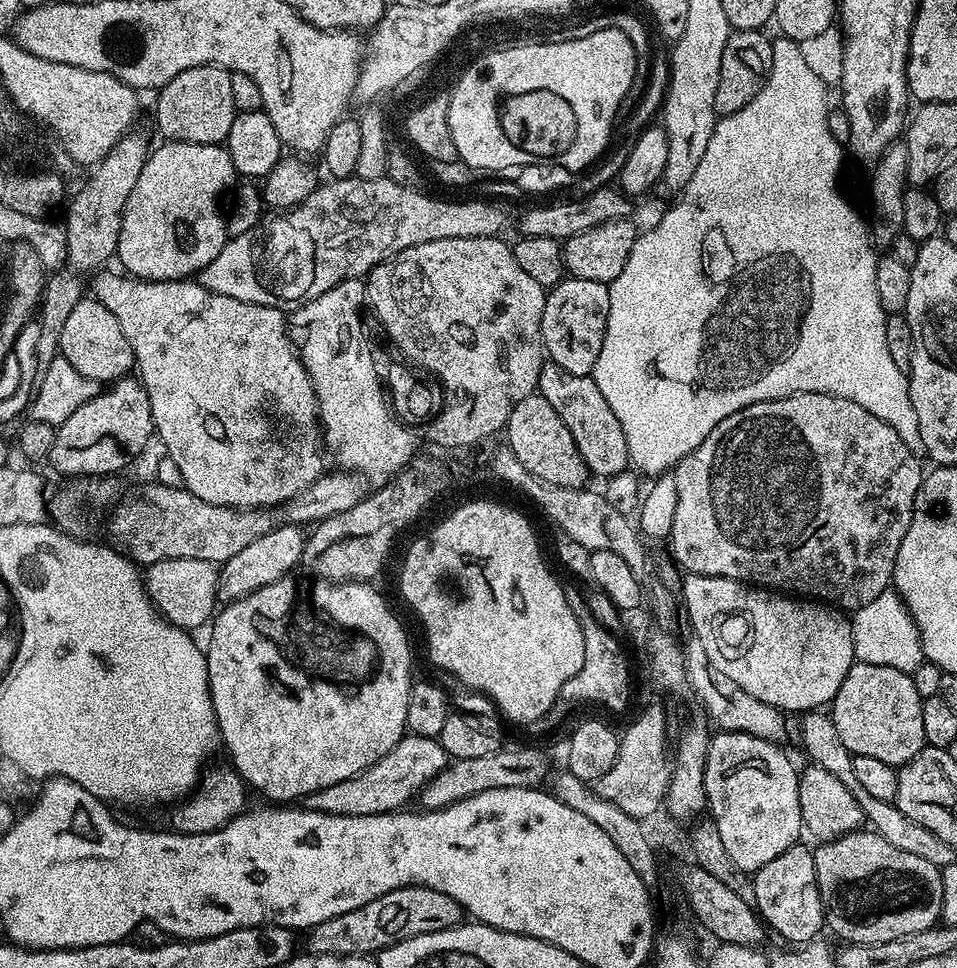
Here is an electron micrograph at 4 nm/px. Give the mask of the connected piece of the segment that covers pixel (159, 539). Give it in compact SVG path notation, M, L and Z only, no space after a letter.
M335 471L320 476L294 498L271 508L214 506L210 502L202 502L202 498L190 494L185 487L157 482L140 484L129 496L119 499L120 505L118 502L111 509L106 520L107 539L140 566L170 558L202 558L202 562L221 566L234 558L238 550L250 546L250 542L262 538L262 534L270 534L270 530L281 528L283 524L315 526L334 514L358 506L366 495L365 481L355 472Z

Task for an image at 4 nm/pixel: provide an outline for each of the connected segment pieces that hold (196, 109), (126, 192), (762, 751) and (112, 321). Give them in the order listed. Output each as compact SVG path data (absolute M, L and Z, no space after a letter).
M203 64L182 70L165 88L159 89L156 100L156 128L165 141L181 140L191 144L223 145L236 117L234 97L230 91L232 73L216 64Z
M133 130L120 139L102 158L100 163L91 169L92 177L88 184L80 188L80 193L67 205L68 221L63 221L68 248L67 267L76 272L95 273L103 269L109 259L115 257L118 238L122 230L124 207L130 198L130 190L134 190L138 182L138 174L142 174L142 166L148 161L150 143L139 130Z
M717 731L708 742L704 767L706 808L710 819L718 826L718 838L722 838L726 854L734 858L734 866L749 874L754 874L759 868L766 866L766 862L778 858L782 850L790 850L790 846L802 836L802 810L798 806L800 772L780 747L775 740L754 738L754 734L745 732Z
M82 298L78 306L70 310L70 318L62 325L59 355L64 356L78 374L101 382L125 379L136 363L136 355L132 353L130 342L126 342L126 334L122 334L122 326L118 326L118 318L95 298Z

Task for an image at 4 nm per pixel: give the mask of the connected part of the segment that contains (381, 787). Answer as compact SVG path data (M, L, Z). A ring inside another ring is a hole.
M406 734L374 766L359 772L354 778L346 778L346 782L334 782L334 786L326 786L314 794L303 797L303 807L314 812L326 814L344 814L346 816L365 816L366 814L382 814L403 809L410 800L415 801L420 791L450 763L450 757L444 751L439 739L430 736L413 736Z

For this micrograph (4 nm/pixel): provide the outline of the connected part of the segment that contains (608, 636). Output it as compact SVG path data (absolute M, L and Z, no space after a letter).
M570 582L564 584L566 602L570 602L570 610L574 610L574 618L578 618L578 626L582 626L582 643L586 655L582 658L582 670L566 682L560 691L561 697L568 700L589 700L592 704L601 704L612 712L624 712L628 708L628 687L632 680L628 677L628 656L620 645L620 640L592 613L588 600Z

